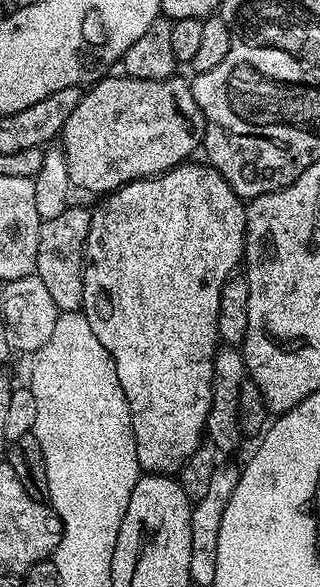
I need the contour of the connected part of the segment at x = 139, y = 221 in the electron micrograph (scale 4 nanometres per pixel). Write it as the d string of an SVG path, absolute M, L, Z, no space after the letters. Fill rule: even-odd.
M187 161L174 167L171 171L166 171L163 175L154 175L151 179L133 179L128 185L124 185L120 189L109 192L101 200L102 203L98 208L93 208L90 217L90 228L88 229L88 237L84 245L84 253L82 254L82 305L81 312L88 317L88 325L92 325L92 333L96 333L96 338L100 340L100 345L104 345L104 349L108 349L108 353L112 357L112 361L116 365L116 377L120 377L120 389L124 389L124 397L128 401L128 409L132 417L132 433L136 441L136 457L138 458L139 468L143 472L153 473L156 475L170 475L181 471L182 466L188 461L188 457L192 457L192 453L196 453L196 449L204 442L204 432L206 430L206 418L210 412L212 405L212 389L210 382L212 381L212 365L214 364L214 352L219 346L220 340L218 337L218 314L220 313L220 293L222 287L235 274L234 271L239 270L240 264L243 262L246 254L246 203L234 192L228 185L228 181L220 174L220 172L205 162L194 163L195 161Z

